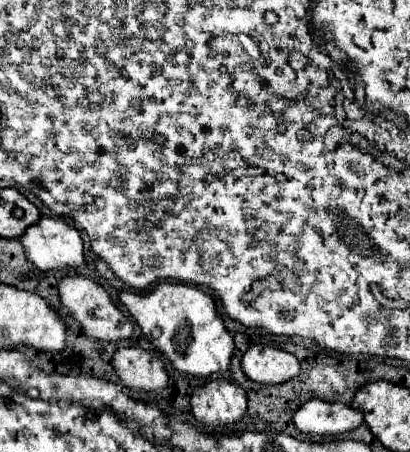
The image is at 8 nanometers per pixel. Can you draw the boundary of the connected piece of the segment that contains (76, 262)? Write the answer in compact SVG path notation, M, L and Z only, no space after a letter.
M42 215L24 235L22 245L30 263L40 271L80 267L84 263L84 243L80 231L64 219Z

